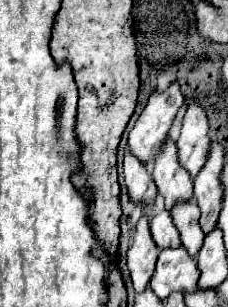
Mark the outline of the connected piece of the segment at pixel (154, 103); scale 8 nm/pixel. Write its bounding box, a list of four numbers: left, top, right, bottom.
[130,82,184,164]

